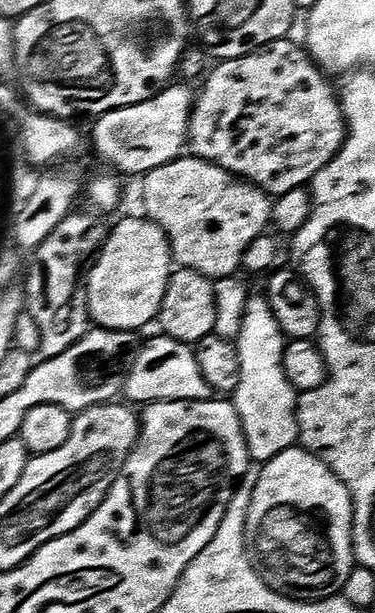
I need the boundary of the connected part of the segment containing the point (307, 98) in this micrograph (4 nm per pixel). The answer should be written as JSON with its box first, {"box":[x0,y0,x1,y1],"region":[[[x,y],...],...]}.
{"box":[187,39,348,199],"region":[[[292,39],[275,41],[265,45],[263,49],[255,49],[253,53],[247,53],[245,57],[230,59],[213,64],[213,69],[209,71],[208,78],[204,81],[200,93],[195,94],[192,103],[192,114],[188,124],[188,143],[187,148],[191,156],[196,157],[199,161],[208,161],[212,165],[222,167],[226,172],[233,173],[236,177],[243,177],[251,185],[256,185],[269,198],[275,199],[286,195],[286,191],[294,191],[301,187],[307,186],[326,167],[340,154],[340,148],[344,146],[344,141],[348,138],[348,123],[344,120],[344,112],[340,106],[340,99],[334,85],[327,81],[325,74],[319,65],[309,56],[307,48],[303,44],[295,45]]]}

